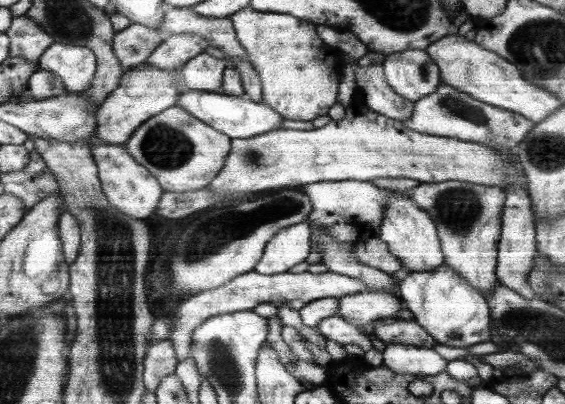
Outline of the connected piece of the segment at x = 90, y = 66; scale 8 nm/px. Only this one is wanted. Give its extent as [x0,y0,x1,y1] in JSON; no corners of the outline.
[40,42,100,92]

